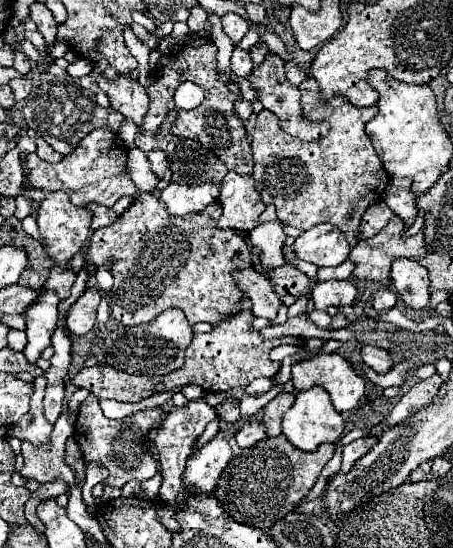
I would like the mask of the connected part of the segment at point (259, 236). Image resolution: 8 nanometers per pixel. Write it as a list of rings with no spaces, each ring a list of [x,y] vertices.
[[[261,223],[255,229],[251,229],[247,235],[249,235],[251,245],[261,249],[259,263],[261,263],[261,269],[265,275],[269,275],[269,271],[285,265],[283,243],[287,237],[279,223]]]

